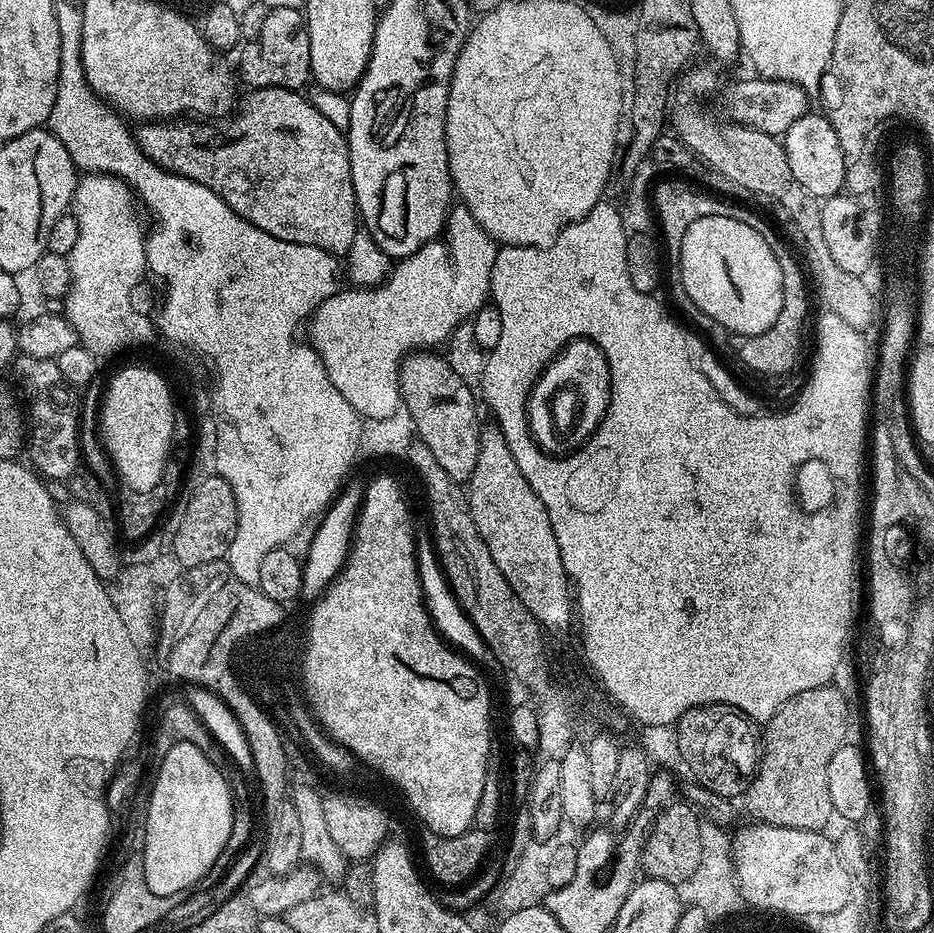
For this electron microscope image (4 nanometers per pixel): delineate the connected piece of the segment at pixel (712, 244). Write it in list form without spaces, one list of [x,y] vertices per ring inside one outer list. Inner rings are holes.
[[[722,216],[698,218],[690,223],[690,228],[682,238],[678,265],[681,272],[679,287],[684,288],[689,296],[687,299],[698,306],[698,310],[710,314],[710,318],[714,318],[714,322],[721,324],[729,333],[737,332],[745,338],[761,336],[770,330],[770,326],[774,326],[784,308],[782,266],[778,266],[778,258],[774,258],[770,242],[762,238],[753,225]]]

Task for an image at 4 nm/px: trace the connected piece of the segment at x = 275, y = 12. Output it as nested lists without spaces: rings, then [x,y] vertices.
[[[270,8],[266,14],[266,22],[262,22],[262,30],[258,30],[256,37],[247,41],[239,52],[238,76],[243,83],[245,80],[249,84],[249,89],[303,89],[303,84],[309,83],[312,75],[310,34],[305,13],[299,8]]]

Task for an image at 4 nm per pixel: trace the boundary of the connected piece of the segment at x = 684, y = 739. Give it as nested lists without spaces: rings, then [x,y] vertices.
[[[703,704],[701,708],[690,708],[686,709],[682,715],[680,715],[680,719],[677,720],[674,724],[674,731],[676,734],[676,749],[675,751],[680,754],[681,758],[688,763],[688,768],[693,772],[692,776],[697,784],[702,785],[702,787],[706,787],[710,789],[710,791],[714,791],[715,794],[726,796],[729,798],[738,798],[743,797],[748,787],[750,787],[752,780],[756,776],[757,772],[757,764],[760,763],[761,758],[761,741],[758,739],[758,735],[754,732],[754,730],[749,730],[747,727],[749,723],[748,717],[745,715],[740,708],[732,708],[730,704]]]

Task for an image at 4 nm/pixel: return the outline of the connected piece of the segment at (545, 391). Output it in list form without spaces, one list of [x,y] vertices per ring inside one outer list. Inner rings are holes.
[[[589,335],[561,341],[561,344],[548,355],[548,361],[545,361],[545,365],[541,365],[533,377],[533,384],[525,392],[523,413],[528,423],[531,441],[534,442],[534,446],[538,446],[538,450],[542,451],[544,456],[554,458],[562,465],[564,461],[580,455],[581,442],[590,432],[590,422],[586,420],[586,408],[589,407],[586,404],[590,404],[590,398],[586,396],[586,380],[560,380],[562,374],[568,376],[566,366],[570,366],[572,362],[578,364],[578,358],[588,356],[586,354],[588,342],[590,342]],[[550,386],[556,386],[554,392]]]

